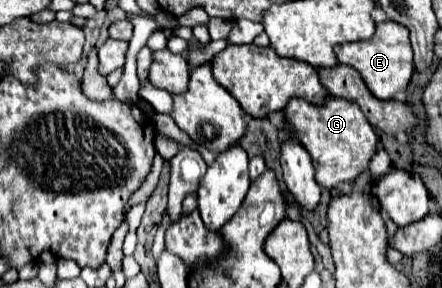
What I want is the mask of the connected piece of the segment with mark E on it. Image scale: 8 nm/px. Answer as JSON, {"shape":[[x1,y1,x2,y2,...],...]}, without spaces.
{"shape":[[394,21,378,23,374,35,368,41,344,43,344,45,340,45,340,49,336,47,336,57,338,57,338,63,350,65,352,69,356,69,360,73,360,77,364,79,366,87,370,89,370,93,374,93,374,97,378,97,380,101,388,101,398,91,404,91,408,87,412,71,414,71,408,29]]}

